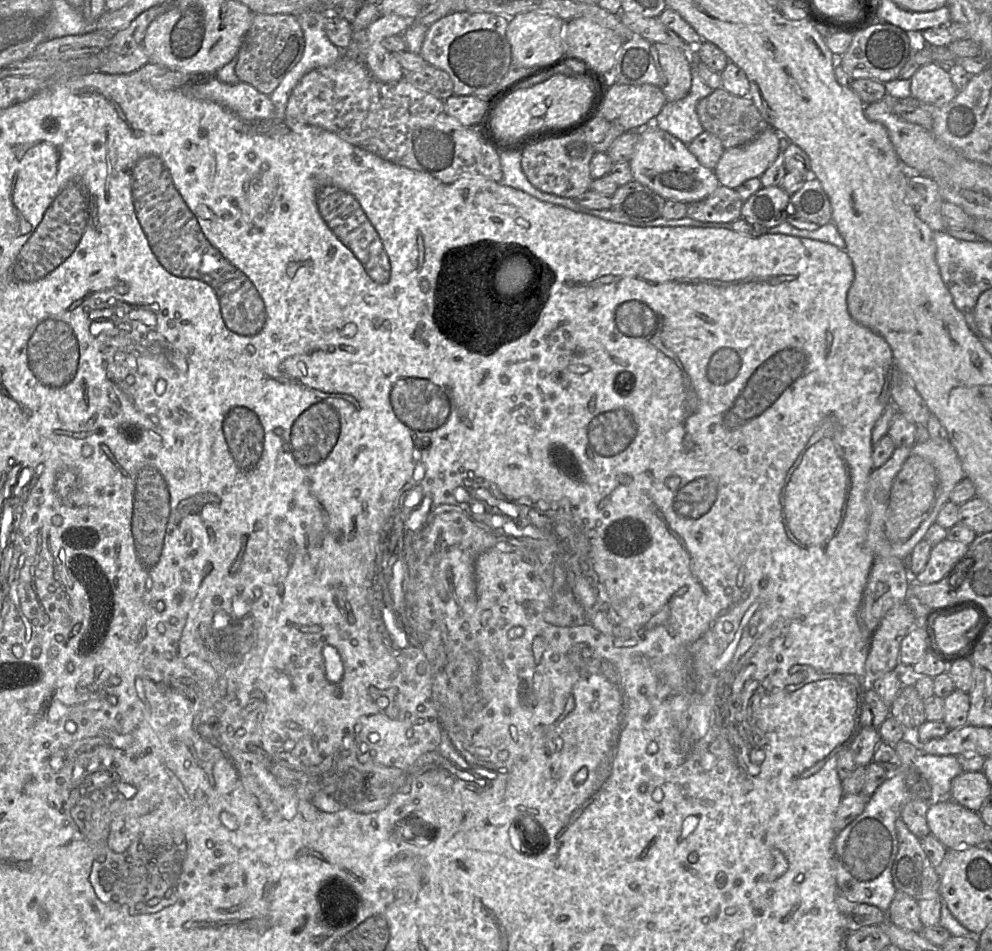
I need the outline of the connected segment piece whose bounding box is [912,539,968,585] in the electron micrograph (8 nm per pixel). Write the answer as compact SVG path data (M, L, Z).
M944 539L932 547L929 560L922 572L913 579L923 585L932 584L946 577L962 560L968 551L968 545L960 541Z

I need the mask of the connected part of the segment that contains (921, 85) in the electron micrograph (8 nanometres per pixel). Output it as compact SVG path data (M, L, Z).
M936 62L925 64L914 73L910 91L911 97L919 102L937 107L949 103L958 93L948 71Z

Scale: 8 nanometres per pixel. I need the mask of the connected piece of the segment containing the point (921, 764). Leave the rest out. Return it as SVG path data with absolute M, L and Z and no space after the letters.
M918 753L914 765L930 786L931 797L926 801L951 800L951 781L963 772L956 756Z

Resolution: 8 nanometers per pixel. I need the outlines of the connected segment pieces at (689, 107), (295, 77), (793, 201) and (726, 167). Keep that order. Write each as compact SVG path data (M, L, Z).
M695 47L691 50L690 60L692 82L689 93L680 100L667 102L651 124L670 133L686 145L705 131L699 120L696 106L701 99L713 92L713 89L702 80L698 73L699 60Z
M301 12L297 16L298 23L301 26L304 36L304 51L299 62L284 76L280 84L271 94L264 94L258 91L259 94L268 96L271 103L275 103L277 111L275 111L275 117L280 113L281 119L285 118L285 109L290 96L291 91L300 81L300 79L308 72L323 67L329 67L333 65L342 55L342 52L328 39L325 31L325 14L323 12Z
M806 178L802 188L790 196L786 222L809 231L832 223L831 204L818 179Z
M768 127L748 144L725 149L714 168L717 179L721 185L736 189L747 180L760 178L776 160L783 143L783 136L772 127Z

